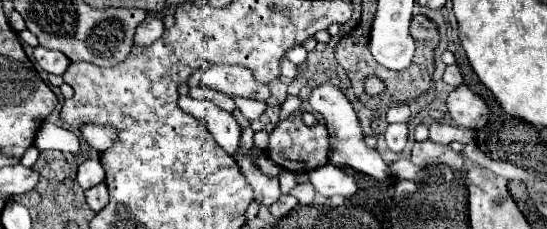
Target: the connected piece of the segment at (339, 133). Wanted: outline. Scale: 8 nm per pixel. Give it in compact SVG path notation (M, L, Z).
M324 81L322 85L312 85L312 93L310 93L310 105L314 111L318 111L324 117L324 123L328 127L330 133L330 163L334 165L348 165L364 175L370 175L374 179L384 179L390 175L388 165L384 163L384 159L380 157L380 153L376 149L366 147L364 143L364 133L362 133L362 125L356 117L356 111L352 107L352 103L346 99L346 95L336 89L336 85L332 81Z

